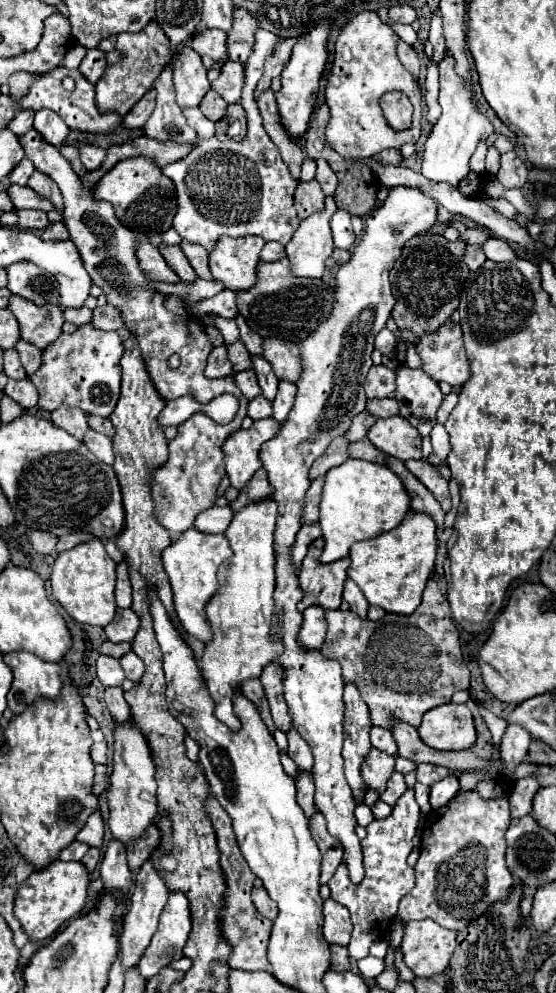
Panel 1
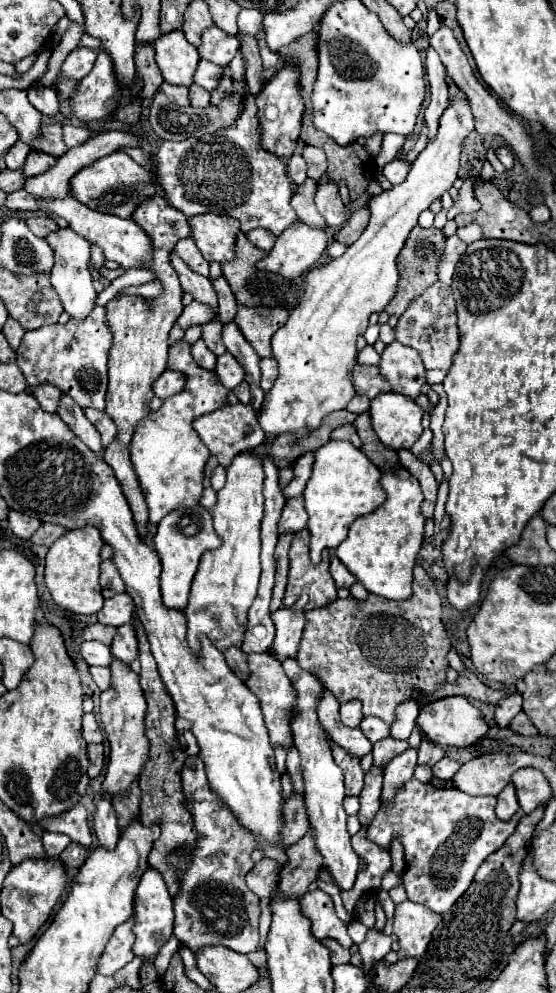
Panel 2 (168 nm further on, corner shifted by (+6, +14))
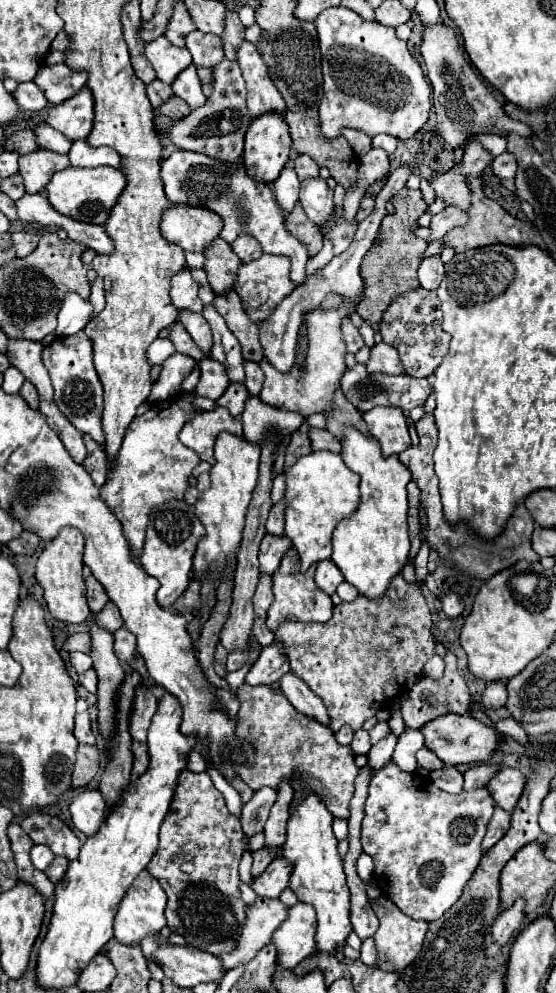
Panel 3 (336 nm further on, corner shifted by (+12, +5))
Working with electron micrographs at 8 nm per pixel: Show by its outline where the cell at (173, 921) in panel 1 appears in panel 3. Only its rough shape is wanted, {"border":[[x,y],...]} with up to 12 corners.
{"border":[[148,871],[116,913],[118,943],[138,945],[166,927],[166,893]]}

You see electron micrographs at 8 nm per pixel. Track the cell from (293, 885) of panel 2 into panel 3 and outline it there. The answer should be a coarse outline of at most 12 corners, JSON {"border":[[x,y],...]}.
{"border":[[280,899],[256,903],[246,911],[242,939],[220,957],[232,969],[248,963],[272,941],[288,905]]}

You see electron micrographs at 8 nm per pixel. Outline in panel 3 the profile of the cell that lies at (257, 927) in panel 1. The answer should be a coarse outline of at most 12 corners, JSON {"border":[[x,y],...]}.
{"border":[[208,773],[178,777],[146,869],[170,931],[234,951],[240,821]]}

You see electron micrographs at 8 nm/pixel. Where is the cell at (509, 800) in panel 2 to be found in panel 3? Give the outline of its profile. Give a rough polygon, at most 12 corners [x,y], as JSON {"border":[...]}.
{"border":[[496,805],[482,849],[488,851],[510,829],[510,813]]}

